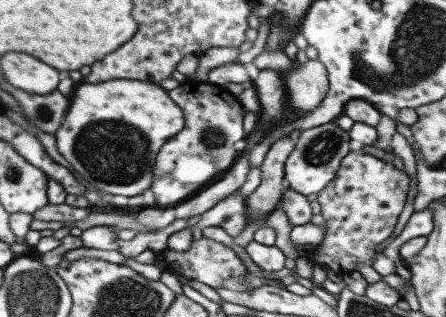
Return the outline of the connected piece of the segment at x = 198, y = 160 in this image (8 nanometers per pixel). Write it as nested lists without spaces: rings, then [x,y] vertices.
[[[189,78],[189,82],[185,81],[185,84],[169,92],[169,96],[185,112],[185,128],[157,154],[155,174],[149,190],[156,196],[156,206],[159,207],[179,205],[193,194],[197,196],[199,188],[204,188],[217,174],[232,166],[238,153],[235,142],[246,136],[243,132],[246,112],[238,97],[229,94],[223,86],[193,80]]]

